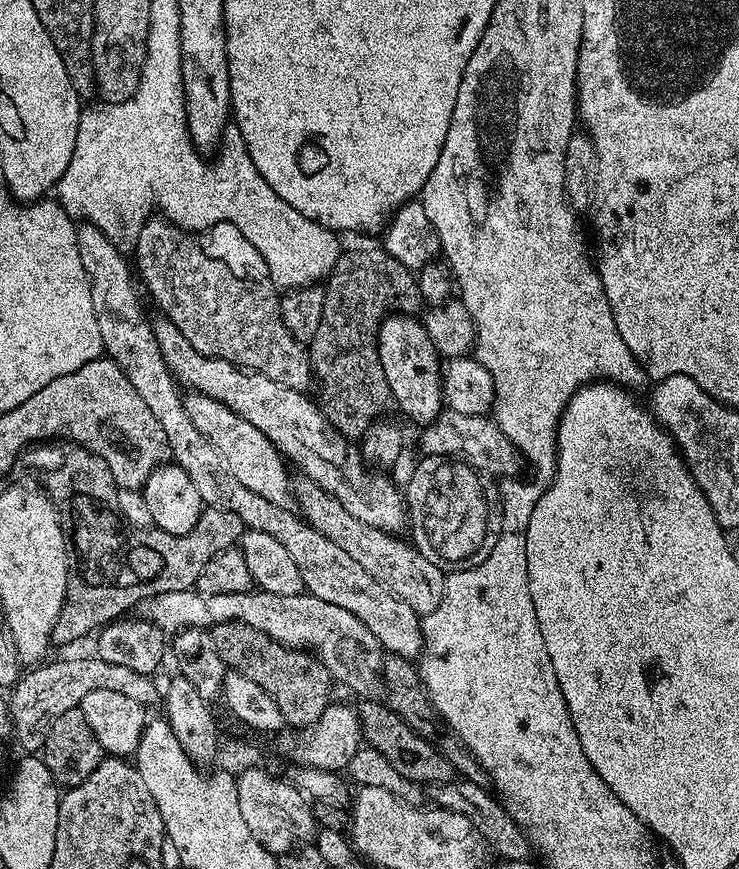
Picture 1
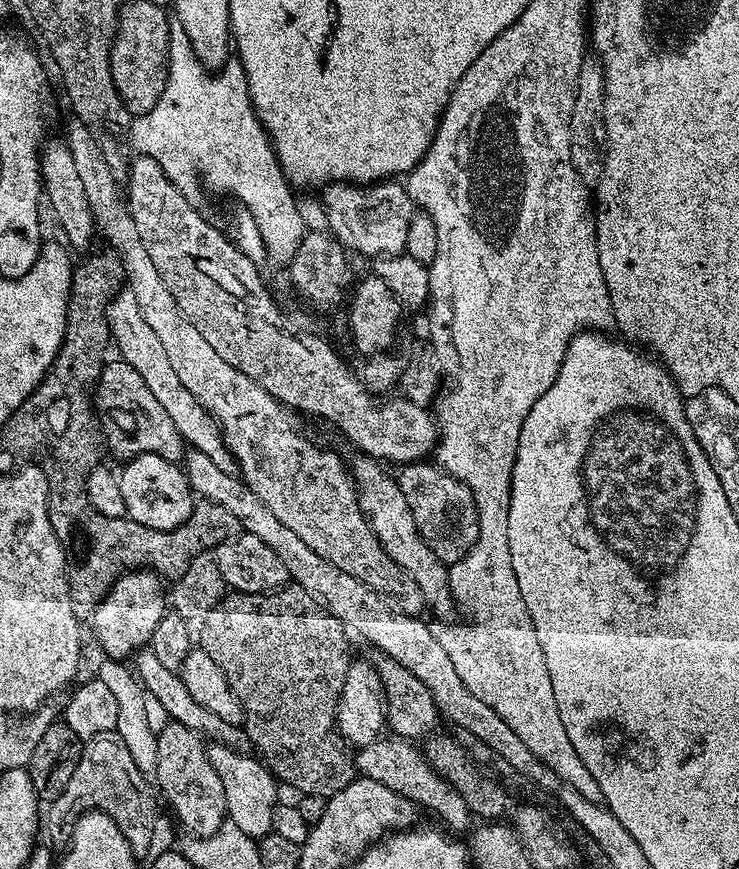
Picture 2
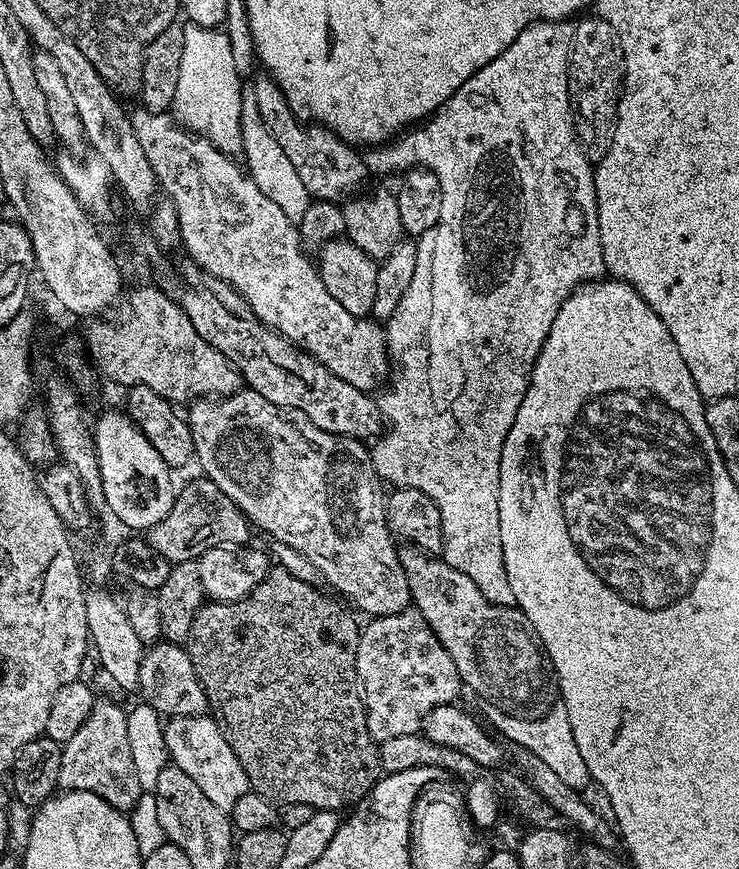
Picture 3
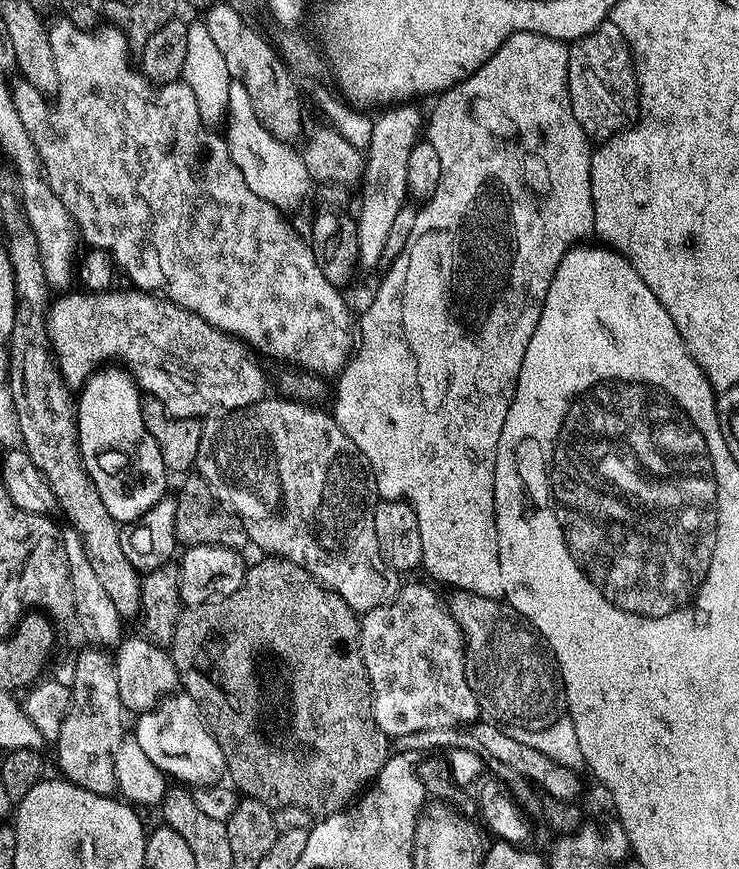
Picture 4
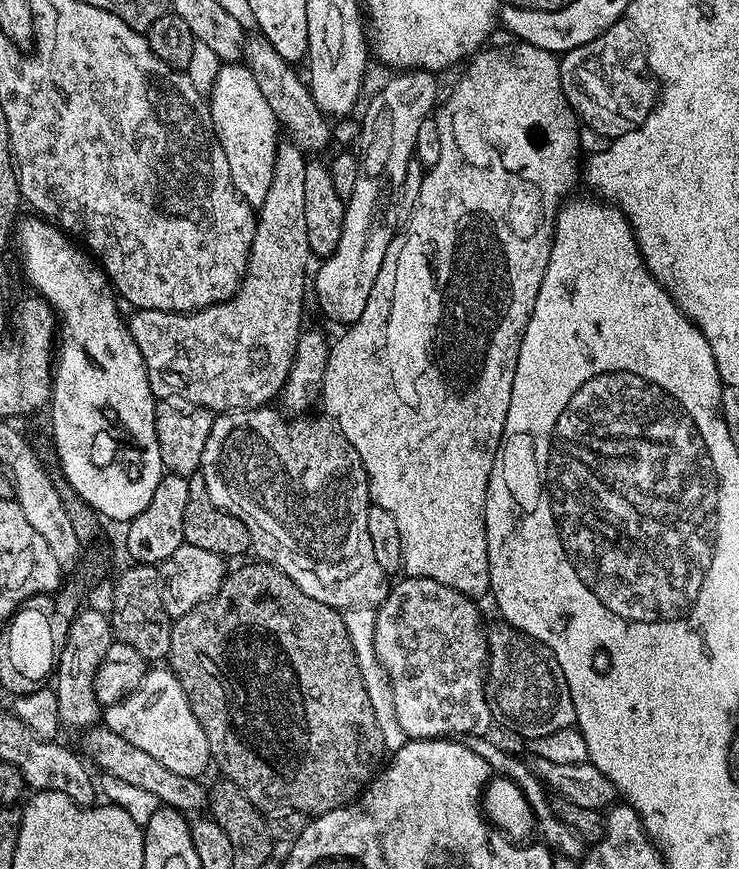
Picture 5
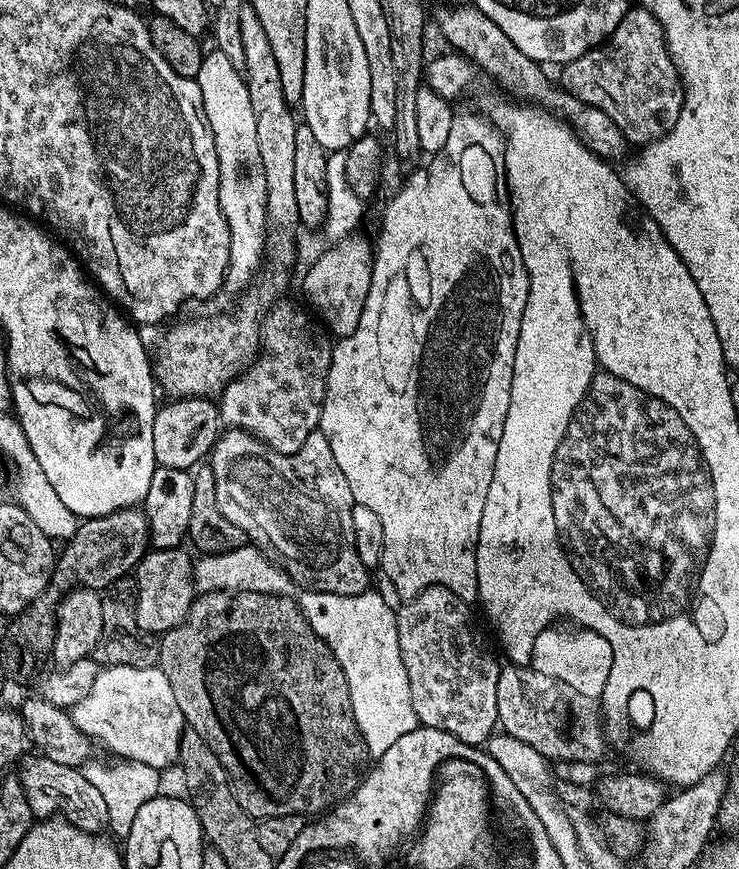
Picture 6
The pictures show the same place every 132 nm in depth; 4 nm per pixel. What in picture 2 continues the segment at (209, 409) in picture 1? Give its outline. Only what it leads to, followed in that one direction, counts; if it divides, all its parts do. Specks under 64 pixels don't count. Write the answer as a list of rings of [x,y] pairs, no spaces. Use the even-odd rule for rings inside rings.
[[[121,290],[113,296],[108,304],[108,320],[111,339],[116,346],[119,359],[125,360],[138,374],[142,374],[142,382],[146,382],[150,394],[158,398],[158,402],[170,414],[174,426],[178,426],[178,434],[182,434],[185,445],[191,446],[195,451],[206,454],[218,470],[226,470],[226,474],[236,476],[238,469],[236,460],[224,444],[224,436],[220,432],[220,426],[215,416],[198,402],[190,390],[178,380],[178,373],[173,369],[162,346],[162,342],[154,334],[154,330],[146,323],[142,314],[142,306],[138,306],[138,298],[134,298],[131,290]]]

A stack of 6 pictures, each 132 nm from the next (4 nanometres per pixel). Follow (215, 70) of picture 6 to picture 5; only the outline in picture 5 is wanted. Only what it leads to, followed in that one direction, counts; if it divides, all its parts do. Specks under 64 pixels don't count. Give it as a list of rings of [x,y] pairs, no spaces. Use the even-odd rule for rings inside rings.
[[[243,62],[221,63],[218,78],[214,78],[214,86],[211,92],[207,93],[206,99],[216,137],[222,146],[222,154],[226,154],[226,162],[230,166],[232,184],[247,204],[258,206],[266,198],[266,190],[270,190],[270,178],[274,174],[274,158],[278,143],[278,125],[274,110],[270,110],[270,102],[266,102],[266,97],[262,95],[260,84],[254,82],[251,70]]]

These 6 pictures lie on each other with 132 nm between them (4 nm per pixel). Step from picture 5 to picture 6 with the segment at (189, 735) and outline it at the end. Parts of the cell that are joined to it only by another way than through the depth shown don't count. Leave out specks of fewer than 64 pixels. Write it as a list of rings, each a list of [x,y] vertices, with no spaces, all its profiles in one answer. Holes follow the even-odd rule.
[[[104,666],[97,671],[94,684],[70,709],[74,726],[89,739],[109,748],[113,757],[137,760],[161,770],[175,765],[180,758],[180,739],[186,731],[184,715],[174,702],[174,690],[159,666]]]

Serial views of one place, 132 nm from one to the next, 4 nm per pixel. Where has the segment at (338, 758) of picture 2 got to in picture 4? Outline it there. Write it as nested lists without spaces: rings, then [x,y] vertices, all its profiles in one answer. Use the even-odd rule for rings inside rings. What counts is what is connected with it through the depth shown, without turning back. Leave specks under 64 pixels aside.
[[[265,555],[256,565],[249,567],[244,574],[244,581],[234,594],[221,596],[214,600],[207,600],[205,604],[199,604],[197,608],[188,608],[181,611],[174,638],[170,645],[172,660],[178,660],[178,666],[188,666],[190,662],[196,666],[210,666],[214,662],[214,674],[220,678],[224,688],[234,698],[234,708],[238,716],[232,720],[226,720],[234,726],[220,726],[218,728],[218,746],[224,755],[224,767],[227,775],[232,775],[231,783],[245,797],[262,802],[267,808],[278,809],[282,806],[302,806],[302,810],[311,812],[313,817],[323,818],[342,812],[349,807],[371,785],[372,781],[382,770],[390,755],[390,737],[388,737],[379,726],[372,713],[372,683],[368,677],[368,671],[362,658],[360,649],[360,621],[357,613],[343,600],[338,593],[331,592],[316,581],[309,572],[294,562],[284,560],[281,556]]]

